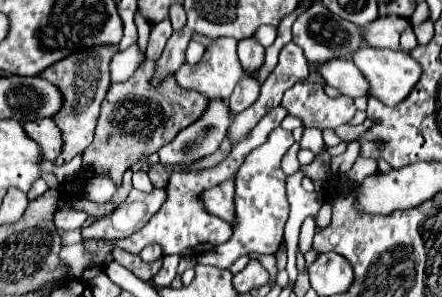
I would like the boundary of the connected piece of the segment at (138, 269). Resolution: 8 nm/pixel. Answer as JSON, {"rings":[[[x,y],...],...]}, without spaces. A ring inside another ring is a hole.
{"rings":[[[114,248],[112,254],[114,254],[114,260],[118,264],[122,264],[124,268],[128,268],[130,272],[134,272],[142,280],[150,280],[162,268],[162,260],[154,260],[154,262],[146,264],[140,256],[132,256],[132,254],[128,254],[128,252],[120,250],[120,248]]]}

